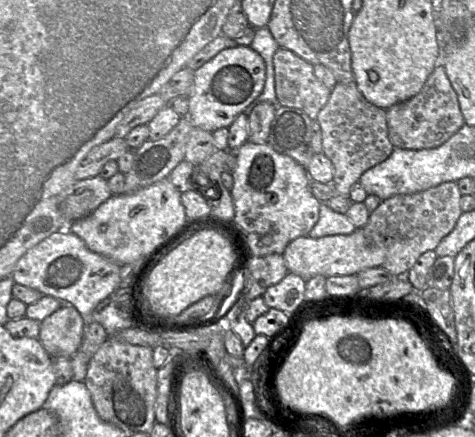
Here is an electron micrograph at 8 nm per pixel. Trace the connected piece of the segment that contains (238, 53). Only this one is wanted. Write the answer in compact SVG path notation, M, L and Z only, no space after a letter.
M249 46L224 49L193 71L187 117L194 128L210 132L223 127L229 128L236 117L262 93L266 80L265 62Z

